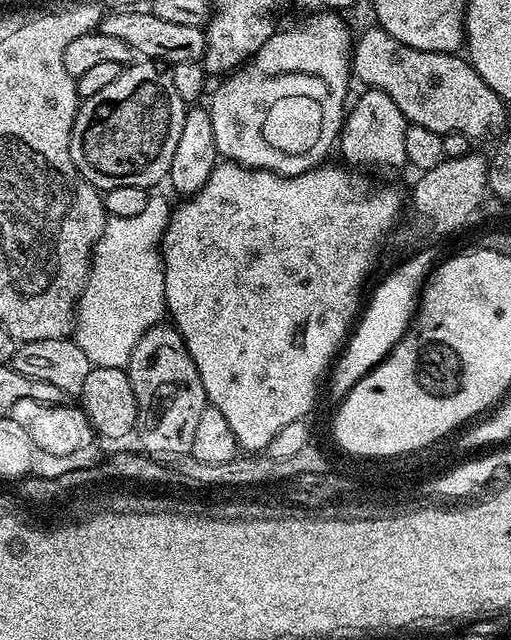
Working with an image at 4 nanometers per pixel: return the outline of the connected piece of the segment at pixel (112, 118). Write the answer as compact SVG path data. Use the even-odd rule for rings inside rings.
M134 62L122 67L115 82L99 90L99 94L91 94L80 101L71 130L71 162L75 162L82 178L98 190L115 186L156 189L153 187L168 177L171 157L175 155L175 145L183 130L186 107L183 98L175 94L175 86L168 71L160 63Z

